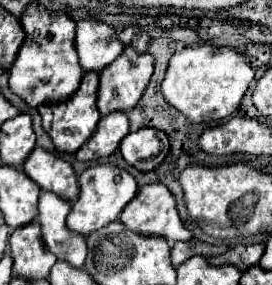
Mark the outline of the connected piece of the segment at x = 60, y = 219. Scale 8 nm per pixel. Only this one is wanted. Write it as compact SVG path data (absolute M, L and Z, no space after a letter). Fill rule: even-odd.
M42 191L38 203L38 223L42 225L42 239L48 249L74 267L82 267L86 259L86 237L66 227L66 215L72 203L56 193Z

